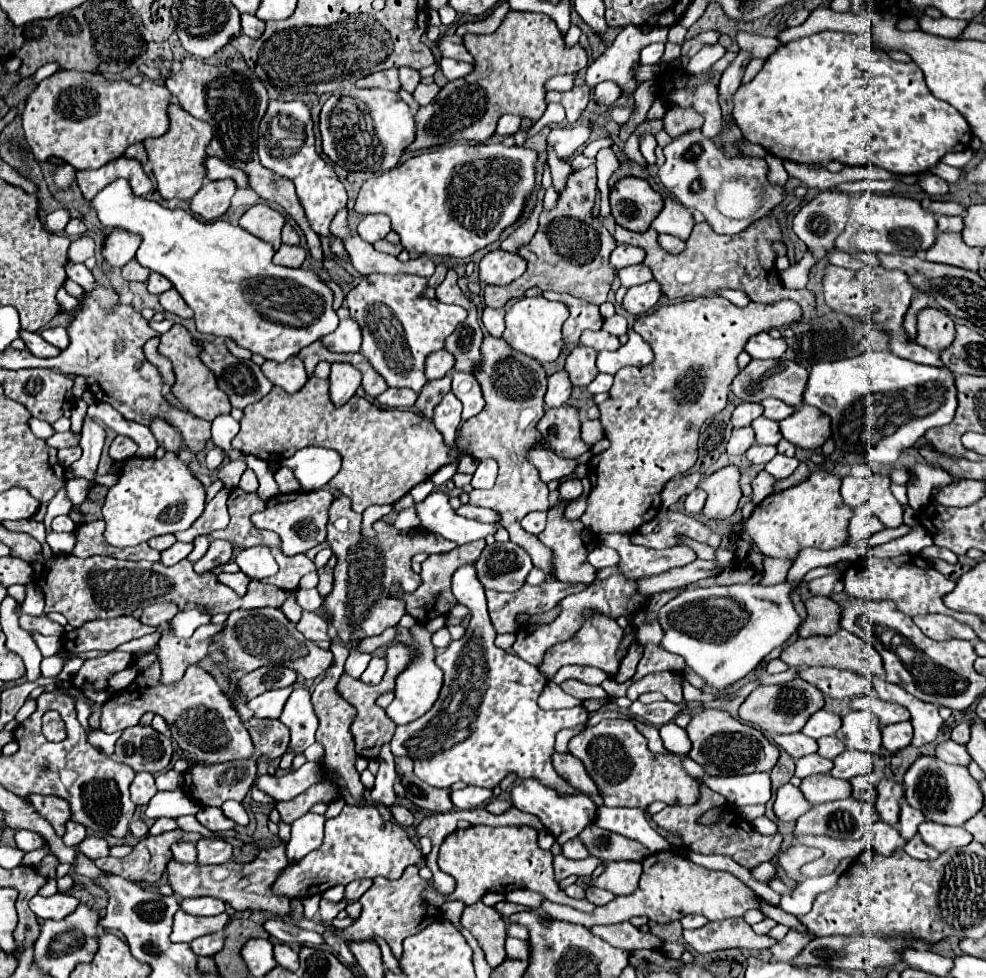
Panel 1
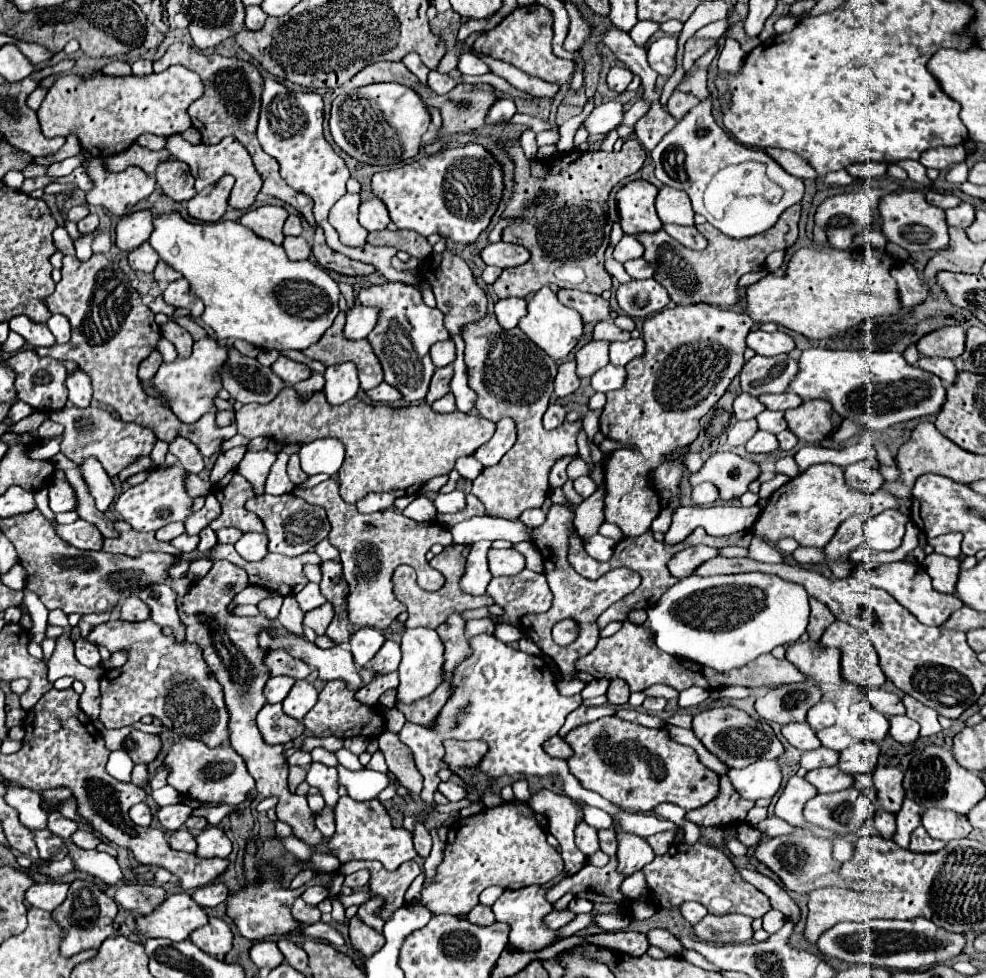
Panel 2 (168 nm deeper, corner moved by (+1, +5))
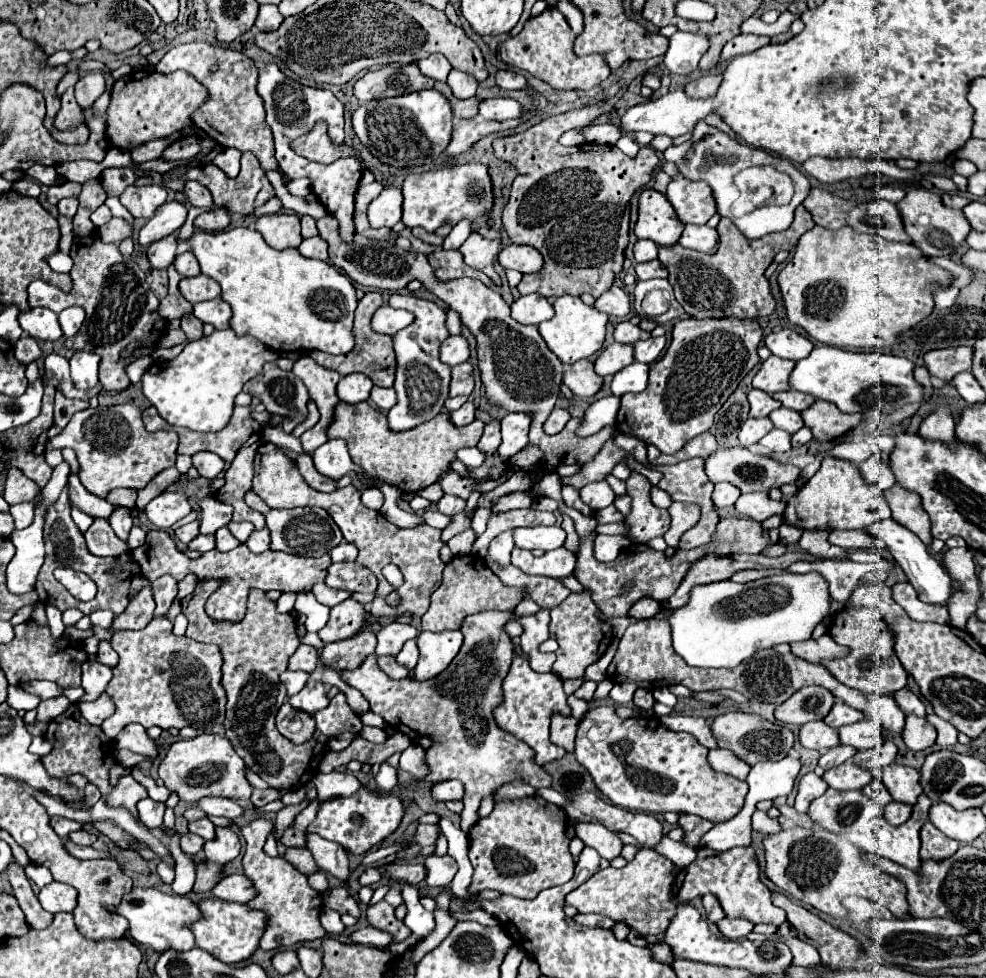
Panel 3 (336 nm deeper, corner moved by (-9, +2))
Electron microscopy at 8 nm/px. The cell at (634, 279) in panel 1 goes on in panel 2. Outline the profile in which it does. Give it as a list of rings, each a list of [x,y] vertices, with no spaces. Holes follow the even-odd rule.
[[[643,258],[629,260],[623,266],[625,266],[625,270],[627,270],[627,274],[631,278],[639,278],[641,280],[641,278],[651,278],[653,276],[653,266],[647,260],[643,260]]]

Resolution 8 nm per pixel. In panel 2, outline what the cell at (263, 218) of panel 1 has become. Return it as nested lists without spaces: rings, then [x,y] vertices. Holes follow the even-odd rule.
[[[259,206],[259,208],[251,208],[243,214],[241,224],[245,224],[247,228],[251,228],[259,238],[271,240],[273,244],[281,244],[283,242],[283,224],[287,220],[287,210],[281,206]]]

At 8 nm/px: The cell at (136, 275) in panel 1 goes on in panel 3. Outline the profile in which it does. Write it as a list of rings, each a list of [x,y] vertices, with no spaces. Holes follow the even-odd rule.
[[[167,235],[165,239],[159,239],[149,245],[147,249],[147,259],[153,269],[167,269],[173,259],[175,259],[175,249],[177,249],[177,237]]]

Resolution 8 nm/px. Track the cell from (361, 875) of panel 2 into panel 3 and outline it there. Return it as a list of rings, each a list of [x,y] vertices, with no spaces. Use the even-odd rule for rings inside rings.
[[[367,867],[365,873],[359,877],[359,883],[361,883],[361,885],[375,885],[379,879],[381,879],[379,869],[377,869],[377,867]]]

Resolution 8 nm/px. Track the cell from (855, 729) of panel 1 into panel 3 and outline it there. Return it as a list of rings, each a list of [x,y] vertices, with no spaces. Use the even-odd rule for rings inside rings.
[[[867,695],[869,709],[863,711],[865,719],[879,721],[883,731],[887,733],[901,733],[905,725],[905,715],[893,701],[893,695]]]

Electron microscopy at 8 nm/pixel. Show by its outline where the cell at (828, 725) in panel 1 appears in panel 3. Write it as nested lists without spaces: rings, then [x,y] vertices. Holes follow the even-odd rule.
[[[835,703],[833,709],[829,711],[829,715],[823,719],[829,727],[833,729],[839,729],[843,725],[851,725],[851,723],[857,723],[863,719],[863,713],[857,711],[857,709],[851,709],[849,705],[845,703]]]

